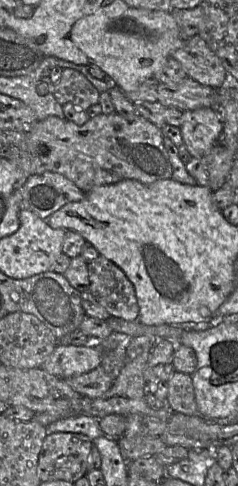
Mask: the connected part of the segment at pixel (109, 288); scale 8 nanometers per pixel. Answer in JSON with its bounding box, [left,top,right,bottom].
[88,255,139,321]

